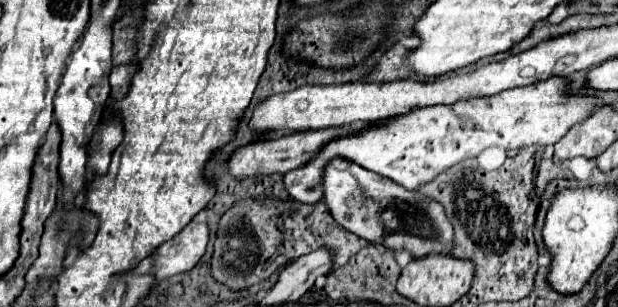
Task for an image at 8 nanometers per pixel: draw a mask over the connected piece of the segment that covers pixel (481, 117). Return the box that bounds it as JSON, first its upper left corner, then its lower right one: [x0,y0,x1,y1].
[285,76,599,204]

